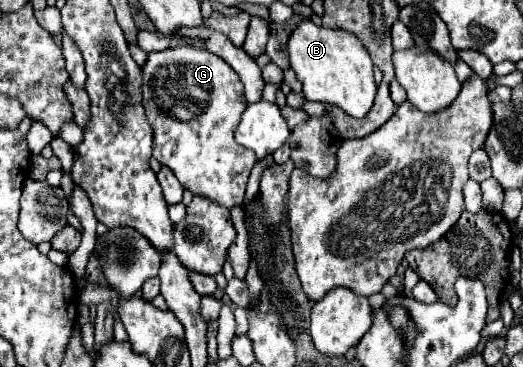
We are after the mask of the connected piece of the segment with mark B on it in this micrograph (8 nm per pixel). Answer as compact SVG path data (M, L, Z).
M303 20L287 42L291 68L295 70L305 100L333 104L353 118L363 118L375 100L377 84L373 80L373 62L361 42L349 32L337 32L331 28L315 26L311 20Z

